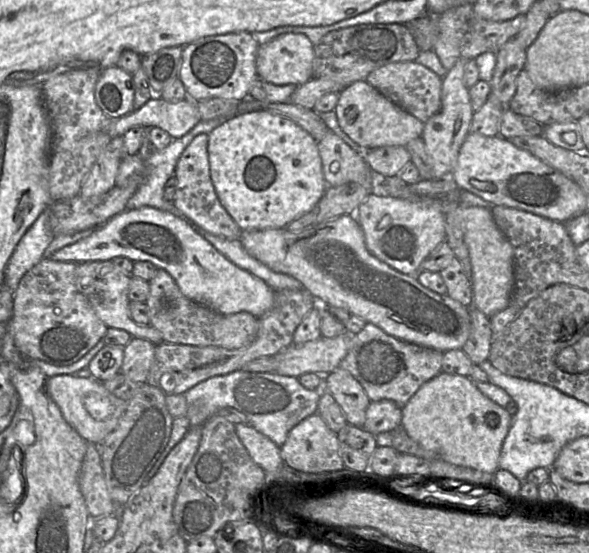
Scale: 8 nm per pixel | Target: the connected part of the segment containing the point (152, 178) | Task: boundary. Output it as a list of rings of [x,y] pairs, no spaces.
[[[217,117],[210,120],[200,120],[200,122],[191,131],[180,138],[173,139],[164,149],[156,150],[147,160],[142,160],[138,154],[125,155],[119,164],[115,186],[127,185],[130,180],[138,180],[139,184],[137,191],[127,202],[127,209],[137,209],[149,206],[159,210],[171,212],[185,218],[185,216],[175,207],[173,201],[167,200],[164,197],[165,183],[175,174],[177,162],[191,141],[201,133],[211,133],[216,127],[230,118],[231,117]]]

